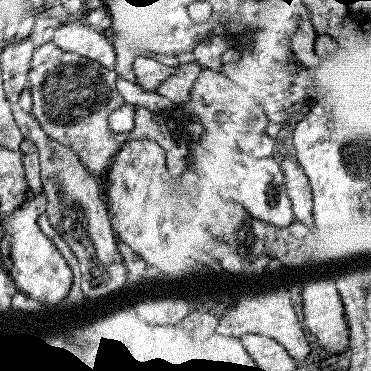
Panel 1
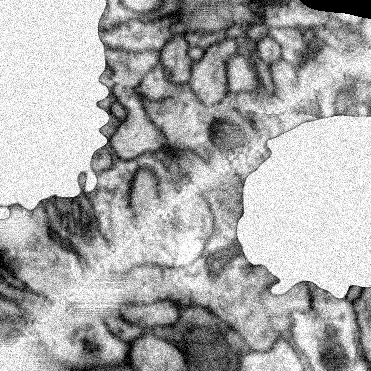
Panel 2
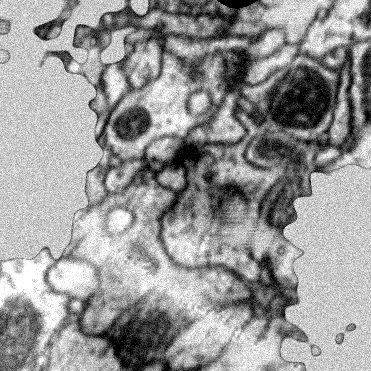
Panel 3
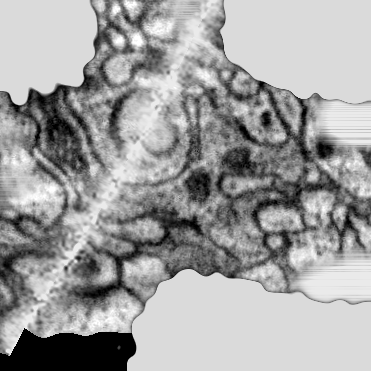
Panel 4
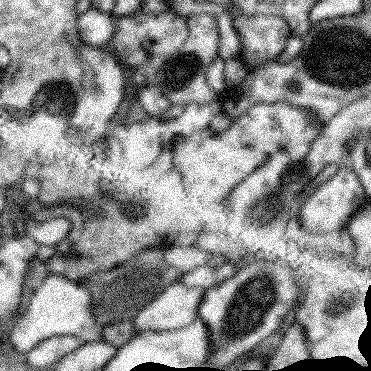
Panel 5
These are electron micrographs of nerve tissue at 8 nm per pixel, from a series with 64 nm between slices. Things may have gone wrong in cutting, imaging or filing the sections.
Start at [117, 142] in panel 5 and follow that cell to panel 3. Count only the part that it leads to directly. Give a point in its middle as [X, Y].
[92, 191]

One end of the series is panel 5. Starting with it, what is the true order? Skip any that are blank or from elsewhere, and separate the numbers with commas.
5, 1, 4, 2, 3

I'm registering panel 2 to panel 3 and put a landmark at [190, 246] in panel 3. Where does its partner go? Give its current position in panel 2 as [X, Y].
[178, 242]

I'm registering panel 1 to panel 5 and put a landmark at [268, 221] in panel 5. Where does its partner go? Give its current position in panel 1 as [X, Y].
[96, 286]

